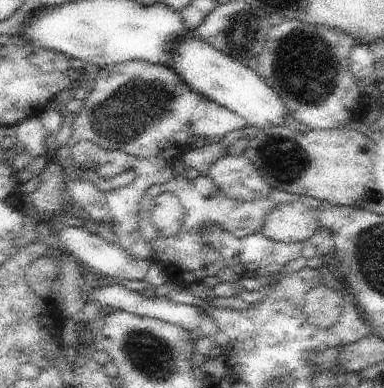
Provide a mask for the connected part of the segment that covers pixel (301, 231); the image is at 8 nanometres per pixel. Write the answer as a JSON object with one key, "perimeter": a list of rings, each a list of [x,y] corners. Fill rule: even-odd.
{"perimeter":[[[298,200],[277,204],[264,219],[261,232],[276,242],[303,243],[320,227],[318,211]]]}

